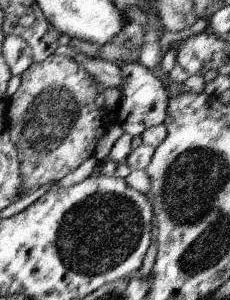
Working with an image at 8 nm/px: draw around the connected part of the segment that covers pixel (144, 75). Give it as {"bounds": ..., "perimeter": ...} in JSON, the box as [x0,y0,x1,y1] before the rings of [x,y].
{"bounds":[117,63,169,135],"perimeter":[[[127,63],[121,65],[121,75],[125,79],[121,89],[121,99],[117,107],[117,119],[119,127],[129,135],[141,135],[145,129],[163,125],[167,117],[167,105],[169,105],[169,93],[165,87],[161,87],[161,81],[151,75],[151,71],[139,63]]]}

